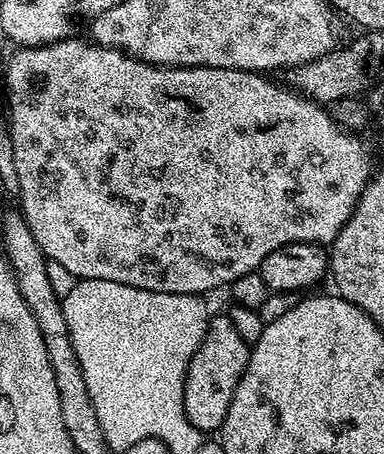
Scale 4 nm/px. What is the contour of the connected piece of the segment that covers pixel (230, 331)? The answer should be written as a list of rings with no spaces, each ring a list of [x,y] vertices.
[[[211,315],[210,328],[196,350],[192,362],[188,362],[186,381],[184,382],[184,414],[196,430],[204,434],[217,433],[224,418],[228,418],[228,406],[240,386],[240,378],[250,361],[251,345],[236,334],[229,315]]]

